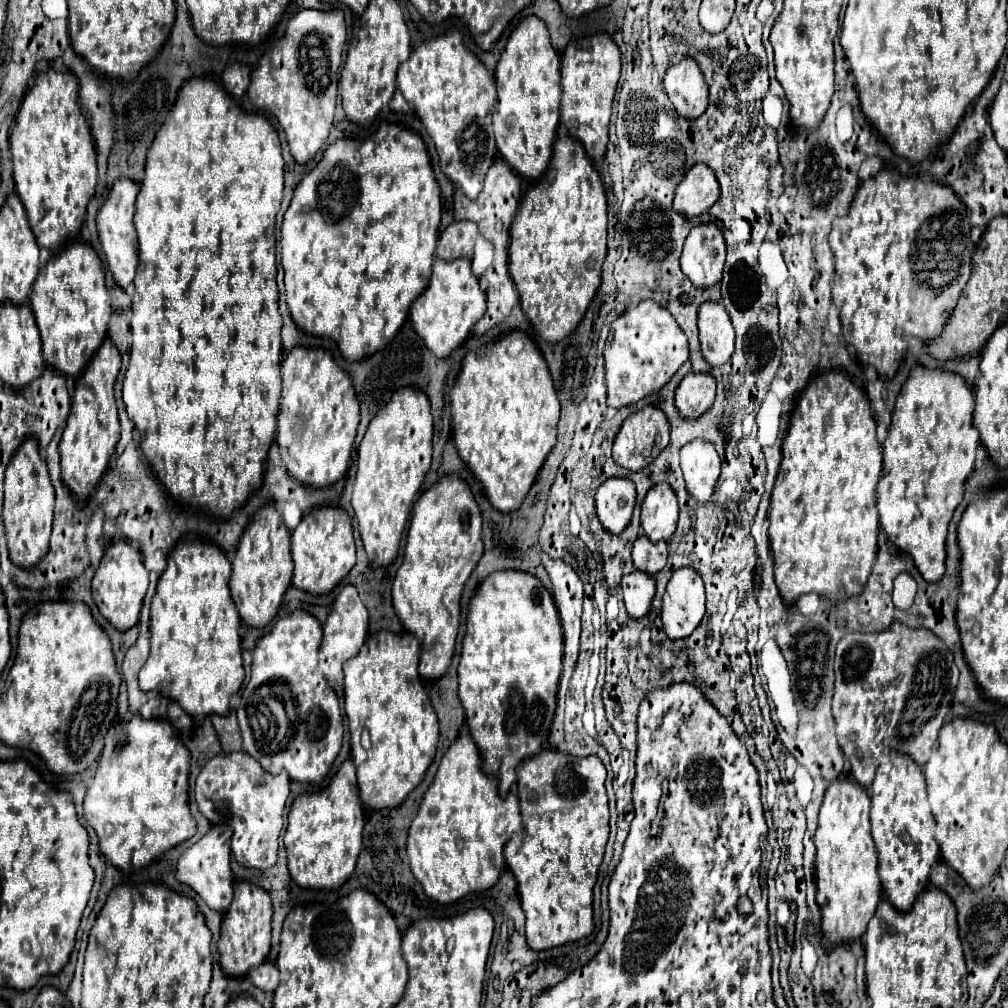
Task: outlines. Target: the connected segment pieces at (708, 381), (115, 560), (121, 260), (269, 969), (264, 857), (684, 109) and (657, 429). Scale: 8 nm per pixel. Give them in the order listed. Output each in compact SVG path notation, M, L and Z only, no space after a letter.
M690 372L676 388L674 404L684 420L698 420L698 416L712 406L714 394L716 382L710 374Z
M124 538L114 540L106 548L106 552L96 568L96 574L92 578L92 598L94 598L100 614L112 626L116 626L120 632L132 628L140 618L140 608L142 608L146 588L148 588L148 570L144 566L144 558L142 558L138 546Z
M118 180L114 182L104 206L98 210L98 218L96 218L96 226L98 226L98 236L100 236L100 244L102 250L106 254L106 262L108 268L116 280L118 286L128 288L134 280L134 272L138 266L138 254L136 254L136 232L134 232L134 224L132 224L132 216L134 216L134 202L136 202L136 194L138 194L138 184L130 182L130 180Z
M270 960L262 962L262 966L254 966L248 972L248 976L254 986L258 986L266 992L274 992L274 988L278 986L278 970L276 970L276 964Z
M220 752L212 760L206 762L202 772L196 778L196 804L198 810L212 822L212 824L228 824L234 834L232 834L232 854L234 858L248 868L258 868L258 870L268 870L276 864L278 858L278 836L282 830L282 814L284 814L284 804L290 794L290 778L286 774L270 774L262 770L262 766L250 758L246 752Z
M684 58L666 70L664 90L684 120L700 118L706 112L708 86L692 58Z
M644 406L642 410L630 414L624 420L624 424L614 440L612 458L618 466L622 466L626 470L642 470L650 462L654 462L654 458L658 458L658 454L668 446L668 438L670 438L670 426L668 426L666 414L656 406Z

